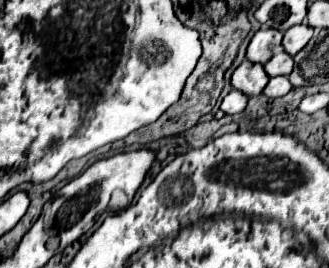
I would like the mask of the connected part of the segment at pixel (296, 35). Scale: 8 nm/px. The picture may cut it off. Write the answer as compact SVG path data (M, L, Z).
M302 22L298 26L288 28L288 32L284 34L282 46L290 56L296 56L310 42L310 38L312 38L312 28L306 22Z

